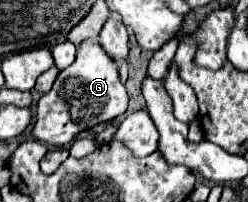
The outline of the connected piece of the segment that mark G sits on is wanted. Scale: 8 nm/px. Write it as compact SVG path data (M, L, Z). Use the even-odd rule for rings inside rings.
M84 42L76 60L58 74L52 90L40 98L32 134L46 144L68 146L80 132L124 114L126 106L128 94L118 76L118 62L110 60L98 42Z

